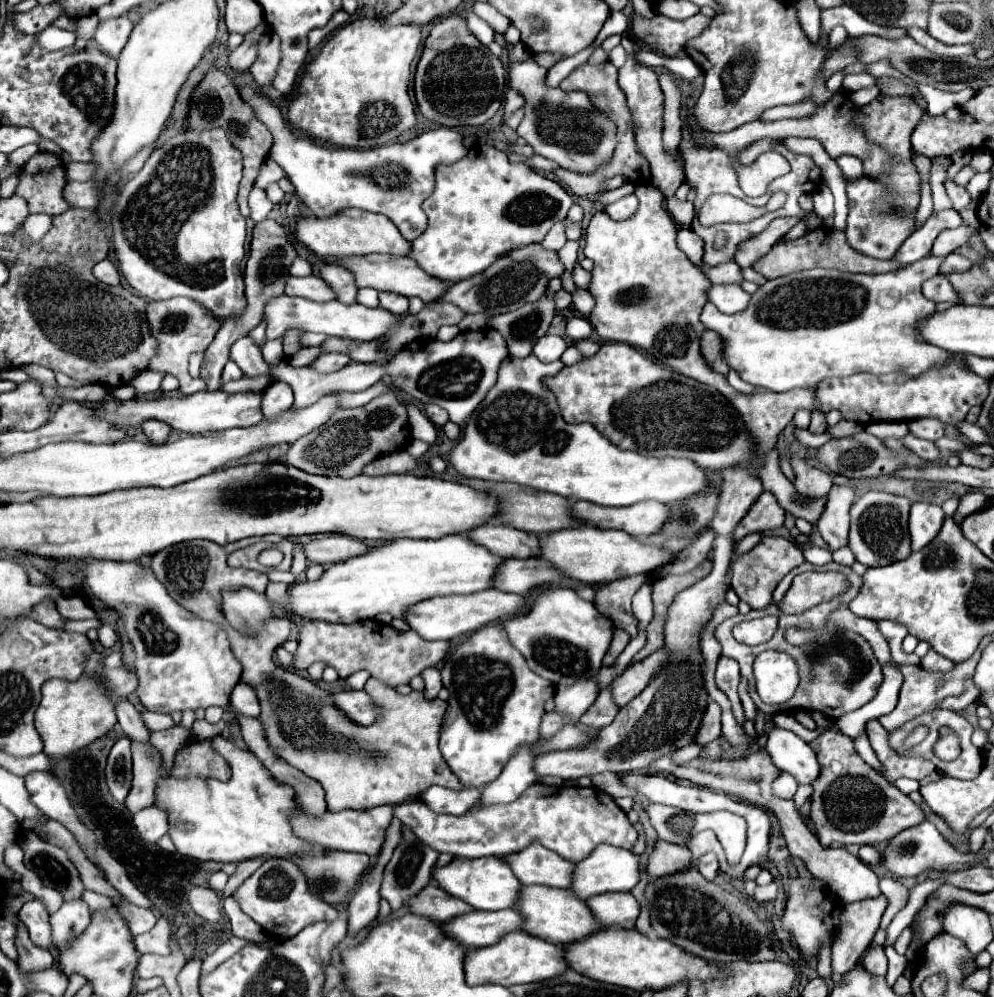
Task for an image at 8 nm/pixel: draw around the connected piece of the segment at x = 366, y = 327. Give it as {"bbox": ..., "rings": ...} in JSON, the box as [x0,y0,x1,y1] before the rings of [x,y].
{"bbox":[263,294,401,340],"rings":[[[281,294],[279,298],[271,298],[265,306],[263,318],[267,322],[267,338],[283,338],[287,330],[303,330],[303,332],[321,332],[327,336],[339,336],[339,338],[351,338],[351,340],[375,340],[389,332],[391,326],[395,326],[401,318],[383,310],[383,308],[367,308],[361,304],[341,304],[337,300],[331,302],[313,302],[307,298],[291,298]]]}

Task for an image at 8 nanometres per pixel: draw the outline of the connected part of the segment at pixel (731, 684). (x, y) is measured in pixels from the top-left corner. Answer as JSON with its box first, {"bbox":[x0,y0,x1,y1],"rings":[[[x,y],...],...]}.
{"bbox":[715,656,745,724],"rings":[[[721,656],[719,662],[717,662],[715,682],[717,682],[719,690],[723,690],[727,694],[727,698],[731,700],[735,720],[739,724],[743,724],[745,722],[745,716],[743,716],[743,706],[741,706],[739,694],[737,694],[737,686],[739,686],[739,664],[735,660],[731,660],[731,658]]]}

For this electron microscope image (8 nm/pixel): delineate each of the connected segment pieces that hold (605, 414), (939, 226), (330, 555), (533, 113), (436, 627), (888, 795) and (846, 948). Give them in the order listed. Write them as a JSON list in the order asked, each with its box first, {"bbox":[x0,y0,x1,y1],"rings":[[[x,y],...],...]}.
[{"bbox":[545,344,751,470],"rings":[[[601,344],[597,354],[565,366],[545,384],[555,392],[565,422],[591,422],[621,450],[687,458],[709,470],[723,470],[751,454],[743,420],[715,388],[661,368],[629,344]]]},{"bbox":[893,210,962,264],"rings":[[[946,210],[929,216],[929,220],[917,228],[901,246],[901,250],[895,254],[893,260],[901,264],[913,264],[921,258],[927,258],[931,254],[931,246],[941,231],[945,228],[957,228],[962,224],[962,218],[958,212]]]},{"bbox":[301,536,367,564],"rings":[[[325,536],[303,544],[301,550],[309,562],[333,564],[333,562],[343,562],[351,556],[363,554],[367,546],[361,540],[353,540],[349,536]]]},{"bbox":[509,60,615,172],"rings":[[[533,60],[513,64],[509,72],[511,88],[525,96],[525,118],[521,128],[517,128],[517,134],[525,138],[539,156],[557,162],[561,168],[587,172],[606,164],[615,150],[615,124],[591,106],[587,94],[545,88],[545,74],[547,70]]]},{"bbox":[405,588,525,640],"rings":[[[487,588],[481,592],[467,594],[467,596],[465,594],[451,594],[451,596],[435,596],[431,600],[417,602],[407,608],[405,622],[409,624],[411,630],[421,634],[421,638],[425,638],[425,640],[453,640],[457,636],[471,634],[471,632],[487,626],[489,622],[509,618],[515,612],[519,612],[523,606],[525,606],[523,596],[507,594],[507,592],[501,592],[495,588]]]},{"bbox":[809,730,925,846],"rings":[[[825,730],[821,732],[813,742],[809,742],[817,754],[817,762],[821,766],[819,778],[813,782],[813,800],[811,800],[811,814],[809,820],[815,828],[815,836],[823,846],[833,844],[877,844],[877,842],[889,842],[895,838],[895,834],[917,826],[925,820],[925,812],[903,792],[899,792],[893,784],[889,784],[881,774],[877,774],[871,766],[867,766],[857,750],[853,748],[853,740],[847,738],[841,732]]]},{"bbox":[831,896,887,974],"rings":[[[885,896],[845,904],[839,936],[831,950],[833,974],[845,974],[861,958],[861,954],[869,946],[869,938],[873,938],[873,934],[879,928],[885,908],[887,908]]]}]

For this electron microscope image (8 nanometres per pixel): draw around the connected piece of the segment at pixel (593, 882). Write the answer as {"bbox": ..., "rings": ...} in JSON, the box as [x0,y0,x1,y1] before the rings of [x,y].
{"bbox":[569,844,639,900],"rings":[[[599,844],[587,858],[575,864],[575,876],[571,878],[569,890],[573,890],[577,898],[587,900],[603,892],[629,892],[637,882],[639,882],[639,856],[635,856],[631,850],[625,848]]]}

